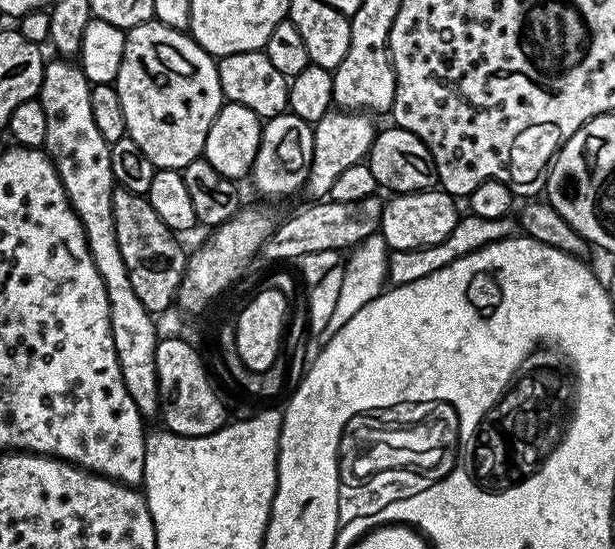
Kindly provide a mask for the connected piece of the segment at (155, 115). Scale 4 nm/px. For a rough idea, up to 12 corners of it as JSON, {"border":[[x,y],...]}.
{"border":[[154,19],[113,84],[156,169],[203,157],[225,104],[216,58]]}

